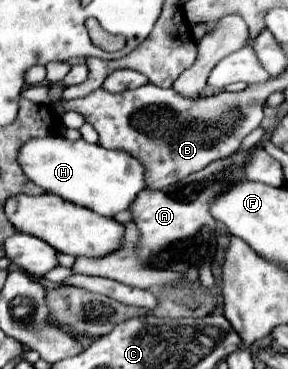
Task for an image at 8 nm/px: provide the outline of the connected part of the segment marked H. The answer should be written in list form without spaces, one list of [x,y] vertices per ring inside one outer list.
[[[42,137],[22,145],[18,161],[26,177],[48,193],[56,193],[72,203],[88,207],[104,217],[114,217],[126,211],[136,195],[146,189],[144,167],[122,149],[104,149],[90,145],[84,139],[68,141],[64,137]]]

